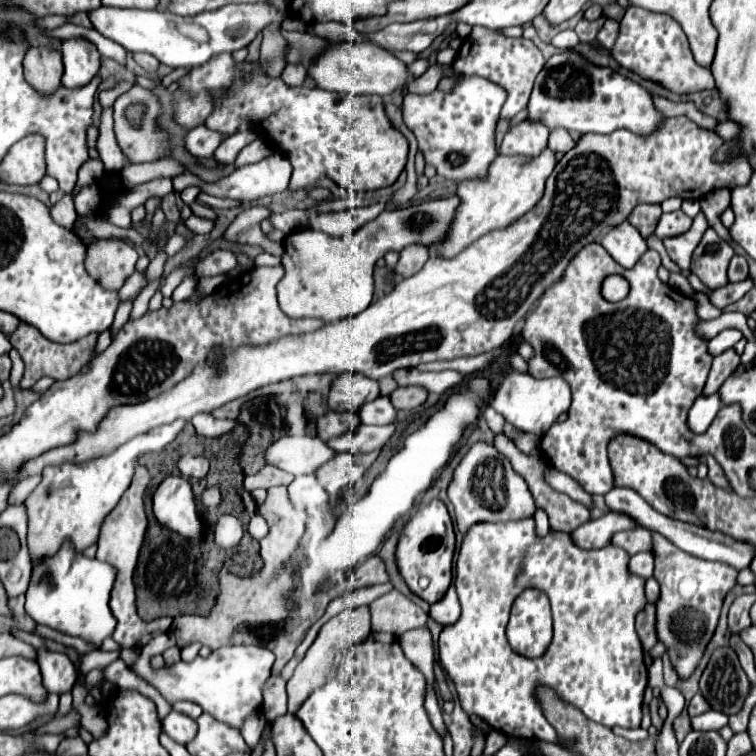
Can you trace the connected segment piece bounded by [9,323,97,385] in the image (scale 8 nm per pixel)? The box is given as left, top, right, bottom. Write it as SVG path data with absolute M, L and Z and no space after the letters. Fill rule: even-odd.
M21 323L21 327L9 337L11 345L19 351L23 363L25 363L25 375L21 385L35 385L41 377L53 377L57 381L69 379L69 375L75 375L77 371L81 371L81 367L85 367L93 355L93 347L97 341L97 335L87 335L75 343L69 345L61 345L61 343L53 343L47 337L43 337L37 329L33 329L31 325Z

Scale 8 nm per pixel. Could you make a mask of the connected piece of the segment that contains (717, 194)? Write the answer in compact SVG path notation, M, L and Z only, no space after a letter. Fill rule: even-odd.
M717 189L717 191L711 191L709 195L701 197L701 211L705 213L709 225L717 231L717 235L723 239L723 241L731 241L731 235L729 235L729 229L721 223L721 213L731 205L731 191L729 189Z

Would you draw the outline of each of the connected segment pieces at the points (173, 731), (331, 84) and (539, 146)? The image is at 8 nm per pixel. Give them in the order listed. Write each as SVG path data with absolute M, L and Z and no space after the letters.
M171 711L165 719L163 719L163 731L175 739L177 743L189 743L193 739L193 735L197 733L197 723L193 719L189 719L187 715L181 715L177 711Z
M339 43L329 47L313 67L309 67L309 77L317 81L321 89L349 93L349 95L391 95L395 91L407 89L415 77L401 59L397 59L391 51L381 49L373 43Z
M519 123L507 131L503 145L499 149L501 155L523 155L523 157L537 157L541 151L547 149L549 131L545 125L535 123Z

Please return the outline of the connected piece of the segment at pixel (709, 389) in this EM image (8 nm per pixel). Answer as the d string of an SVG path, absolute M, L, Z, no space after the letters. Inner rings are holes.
M727 349L723 351L721 355L717 355L713 359L713 367L711 367L711 373L709 373L709 379L705 383L705 389L703 389L703 395L711 395L715 391L719 391L721 383L737 369L739 365L739 355L735 353L735 349Z

